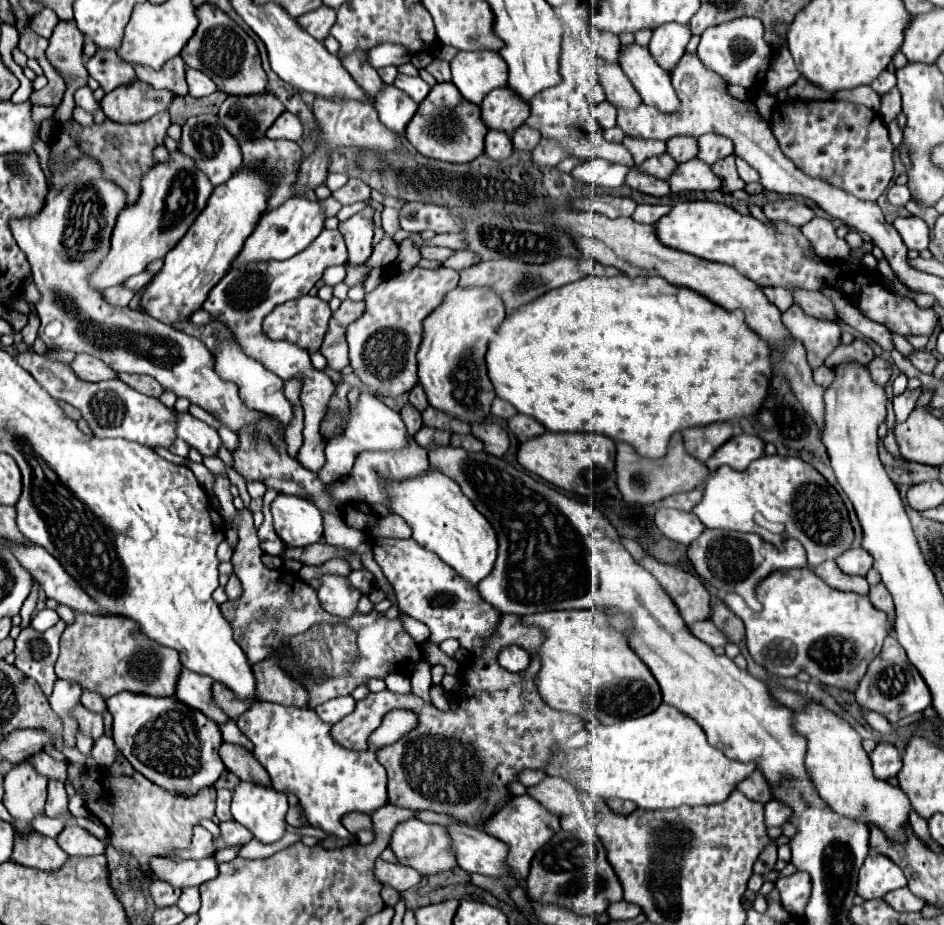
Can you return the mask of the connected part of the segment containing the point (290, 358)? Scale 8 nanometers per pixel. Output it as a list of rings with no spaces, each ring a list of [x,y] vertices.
[[[323,230],[311,246],[307,246],[301,254],[295,254],[291,260],[271,260],[271,264],[253,264],[253,268],[239,268],[239,272],[227,272],[219,284],[209,292],[207,300],[203,302],[203,310],[207,310],[213,318],[219,318],[225,322],[239,340],[243,340],[243,348],[255,356],[255,360],[263,360],[263,366],[271,372],[275,372],[283,380],[299,378],[301,380],[301,406],[305,412],[305,428],[303,428],[303,446],[297,454],[297,460],[303,468],[311,472],[319,472],[325,466],[325,438],[319,434],[319,424],[327,412],[327,404],[335,392],[333,380],[315,370],[311,366],[309,354],[299,348],[291,346],[291,342],[275,342],[269,340],[263,330],[261,322],[277,304],[283,304],[287,300],[299,298],[307,294],[315,282],[323,276],[323,270],[327,266],[345,264],[347,262],[347,246],[339,230]]]

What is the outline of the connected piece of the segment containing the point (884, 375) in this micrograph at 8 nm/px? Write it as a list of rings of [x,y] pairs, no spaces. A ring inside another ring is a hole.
[[[881,356],[873,358],[873,360],[867,364],[867,370],[869,370],[873,382],[879,384],[879,386],[885,386],[887,380],[891,378],[891,364],[889,364],[885,358],[881,358]]]

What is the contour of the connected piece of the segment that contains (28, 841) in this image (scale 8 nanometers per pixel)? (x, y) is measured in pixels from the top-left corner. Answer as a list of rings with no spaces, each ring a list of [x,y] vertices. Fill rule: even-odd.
[[[35,834],[35,836],[15,836],[15,838],[17,840],[11,860],[23,866],[37,868],[43,872],[53,872],[69,860],[69,856],[63,850],[59,850],[57,842],[49,836]]]

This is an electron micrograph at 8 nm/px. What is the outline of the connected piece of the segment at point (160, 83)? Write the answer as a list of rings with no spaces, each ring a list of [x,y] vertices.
[[[175,56],[171,60],[167,60],[163,64],[161,70],[153,70],[153,68],[145,68],[141,64],[133,66],[137,72],[137,78],[151,84],[153,88],[167,88],[171,92],[175,92],[177,96],[185,96],[187,94],[187,80],[185,80],[185,62],[181,56]]]

